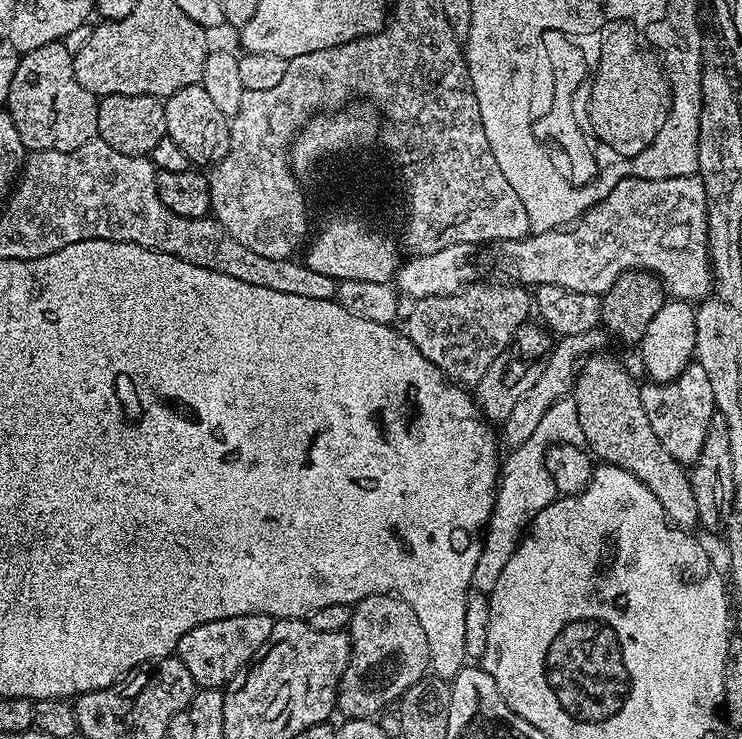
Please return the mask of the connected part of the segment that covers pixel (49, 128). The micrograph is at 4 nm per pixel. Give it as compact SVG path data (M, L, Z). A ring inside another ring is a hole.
M55 40L17 59L6 107L29 153L72 152L88 140L97 139L98 98L74 78L72 57L66 44Z

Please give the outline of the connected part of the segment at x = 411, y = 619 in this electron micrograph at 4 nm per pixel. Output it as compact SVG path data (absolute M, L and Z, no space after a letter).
M399 595L368 596L365 600L359 600L352 608L352 620L348 623L346 636L350 644L352 640L352 653L346 656L346 663L336 680L335 711L341 712L341 717L366 720L383 713L384 704L395 705L404 691L429 671L426 630L422 630L418 614L414 614L414 610L410 610L410 606L402 602Z

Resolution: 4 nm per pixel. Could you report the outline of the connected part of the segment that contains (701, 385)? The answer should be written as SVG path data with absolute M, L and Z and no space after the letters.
M693 362L684 367L678 378L641 383L640 397L646 418L650 418L650 427L654 429L658 442L662 442L666 454L682 465L695 464L698 454L702 452L702 442L706 440L708 424L716 412L714 389L710 387L710 378L706 378L706 370Z

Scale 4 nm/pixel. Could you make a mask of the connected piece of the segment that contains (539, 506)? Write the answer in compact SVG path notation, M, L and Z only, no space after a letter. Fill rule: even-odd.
M535 439L527 440L522 446L511 449L503 457L496 501L488 519L488 527L485 528L482 537L478 566L474 566L472 571L472 588L477 592L490 594L494 590L494 582L498 582L498 574L502 574L506 562L510 562L532 519L558 498L548 464L544 461L545 445L536 443Z

